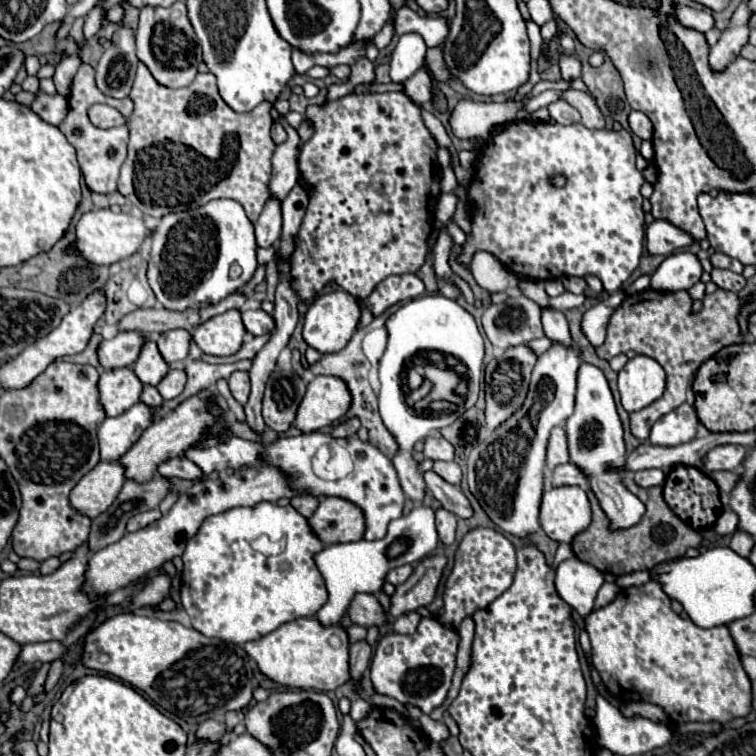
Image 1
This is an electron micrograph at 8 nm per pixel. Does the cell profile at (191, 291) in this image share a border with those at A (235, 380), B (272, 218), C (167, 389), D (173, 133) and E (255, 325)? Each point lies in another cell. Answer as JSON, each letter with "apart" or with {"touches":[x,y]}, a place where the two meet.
{"A":"apart","B":{"touches":[255,235]},"C":"apart","D":{"touches":[210,201]},"E":"apart"}

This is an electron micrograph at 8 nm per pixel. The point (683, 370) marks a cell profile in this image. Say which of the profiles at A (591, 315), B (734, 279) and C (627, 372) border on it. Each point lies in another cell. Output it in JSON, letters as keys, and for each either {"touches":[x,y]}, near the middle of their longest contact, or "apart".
{"A":{"touches":[608,321]},"B":{"touches":[728,290]},"C":{"touches":[664,385]}}

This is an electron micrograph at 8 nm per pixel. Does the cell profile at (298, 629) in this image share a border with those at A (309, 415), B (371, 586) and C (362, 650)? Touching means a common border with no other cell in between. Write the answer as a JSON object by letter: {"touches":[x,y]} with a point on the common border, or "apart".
{"A":"apart","B":{"touches":[326,626]},"C":{"touches":[348,662]}}

